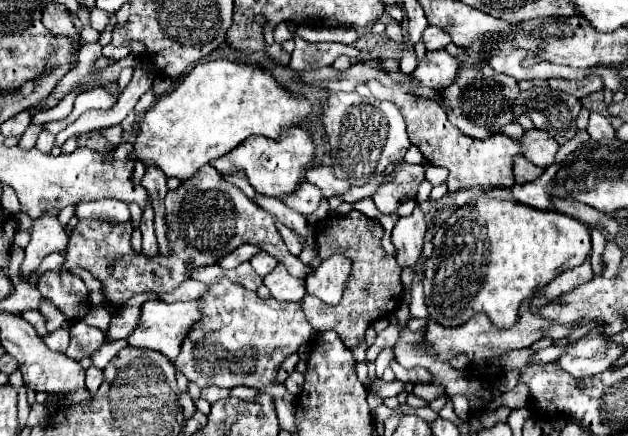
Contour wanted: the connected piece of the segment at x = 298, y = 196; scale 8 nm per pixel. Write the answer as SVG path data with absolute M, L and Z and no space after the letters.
M302 181L294 193L282 197L282 201L290 209L298 211L300 215L310 215L312 211L316 211L318 205L320 205L320 199L322 199L320 189L314 187L312 183L308 183L308 181Z

